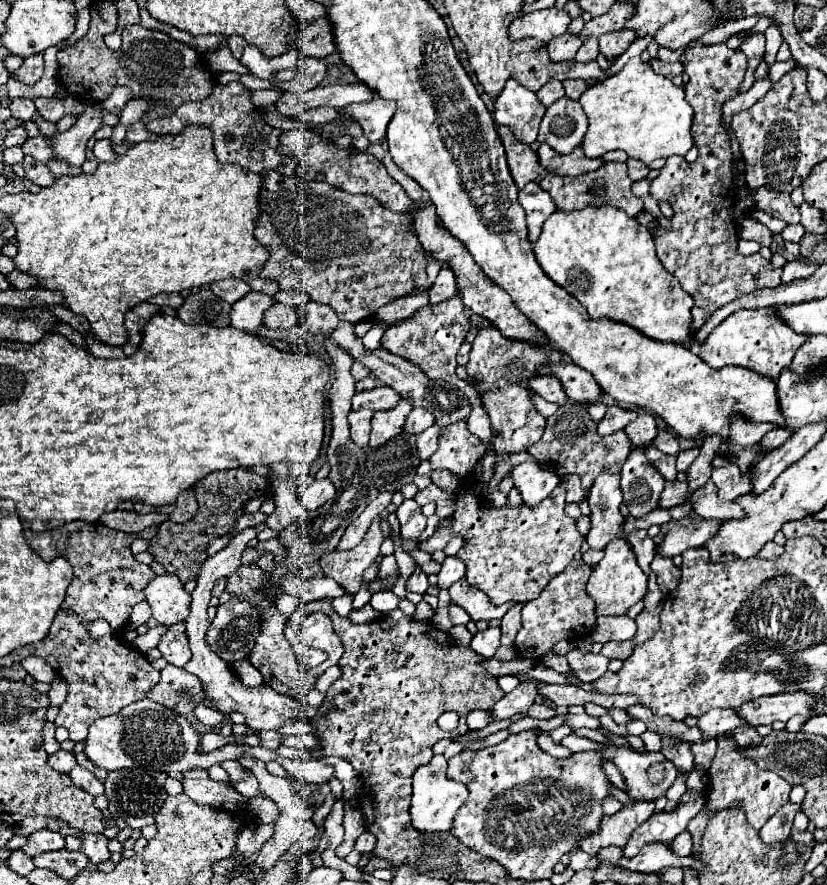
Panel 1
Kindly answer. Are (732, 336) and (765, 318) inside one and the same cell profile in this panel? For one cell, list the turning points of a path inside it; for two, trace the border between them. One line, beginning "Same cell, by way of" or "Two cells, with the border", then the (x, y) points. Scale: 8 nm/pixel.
Same cell, by way of (746, 323)

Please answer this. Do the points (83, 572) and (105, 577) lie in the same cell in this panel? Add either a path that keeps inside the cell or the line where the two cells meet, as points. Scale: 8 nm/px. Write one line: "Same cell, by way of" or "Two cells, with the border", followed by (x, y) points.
Same cell, by way of (102, 579)

